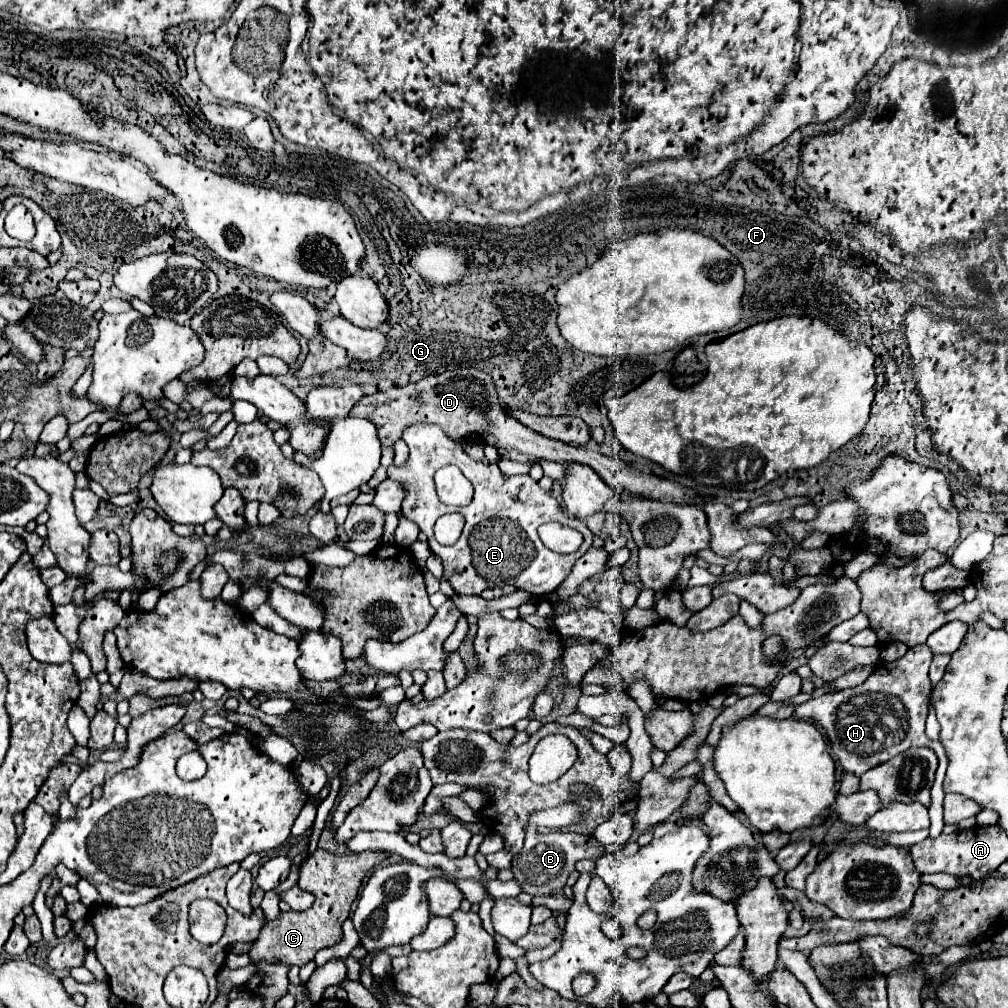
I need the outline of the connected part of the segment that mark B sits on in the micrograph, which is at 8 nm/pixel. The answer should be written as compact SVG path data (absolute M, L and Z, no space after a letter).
M535 829L527 831L525 847L521 853L513 857L511 871L517 879L517 883L523 887L525 893L531 895L557 895L569 877L569 873L575 869L575 863L581 859L597 859L605 853L605 847L597 843L591 835L579 835L579 833L547 833L539 835Z

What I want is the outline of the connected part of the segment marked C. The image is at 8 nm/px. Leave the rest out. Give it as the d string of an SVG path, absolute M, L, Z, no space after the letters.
M317 849L311 853L301 865L299 887L303 891L311 891L315 895L315 903L307 911L289 911L279 913L277 919L269 921L259 939L253 943L249 957L251 961L281 961L287 965L305 965L315 957L315 953L323 947L331 947L341 941L341 923L349 917L351 905L357 899L363 877L369 869L377 867L387 853L349 853L349 855L333 855L325 849Z

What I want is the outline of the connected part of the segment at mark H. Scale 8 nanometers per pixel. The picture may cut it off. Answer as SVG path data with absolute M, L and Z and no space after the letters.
M927 645L909 647L909 651L893 661L879 663L875 673L861 685L853 689L843 689L837 693L827 693L821 697L813 697L807 703L801 703L795 709L797 719L811 719L819 723L829 741L831 749L841 763L841 767L853 775L863 775L867 769L885 763L899 755L903 749L911 747L931 747L939 757L939 781L933 783L931 789L931 829L929 837L935 839L943 831L943 777L947 769L947 755L941 741L931 741L925 735L925 719L929 715L931 703L931 681L929 681L929 665L933 653Z

